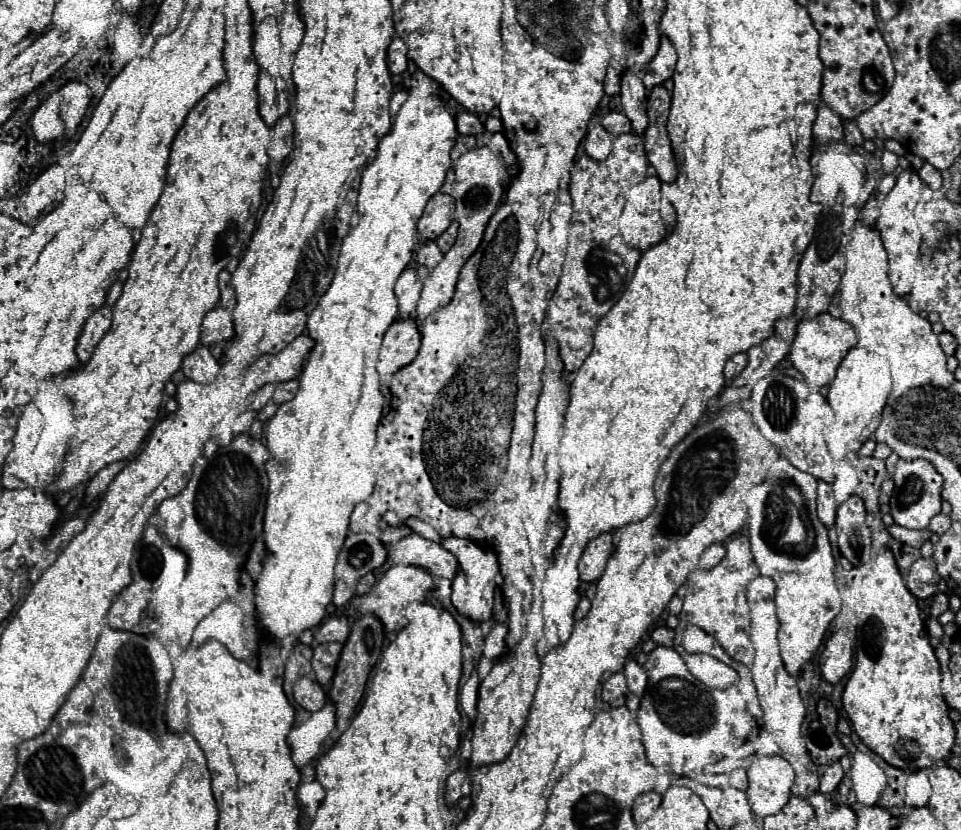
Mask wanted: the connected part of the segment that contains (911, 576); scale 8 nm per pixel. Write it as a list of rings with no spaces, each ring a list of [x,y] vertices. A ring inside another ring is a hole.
[[[921,557],[917,559],[907,577],[905,577],[905,583],[907,583],[907,589],[915,595],[915,597],[931,597],[935,591],[937,591],[937,581],[939,581],[939,575],[935,571],[937,563],[933,557]]]

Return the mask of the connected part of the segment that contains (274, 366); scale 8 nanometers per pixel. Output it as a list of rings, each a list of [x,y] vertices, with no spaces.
[[[301,335],[297,337],[293,343],[287,345],[287,349],[275,353],[275,355],[261,355],[255,363],[251,363],[245,371],[245,381],[241,385],[241,393],[253,393],[257,389],[261,389],[263,385],[275,381],[281,383],[277,379],[289,381],[291,377],[295,377],[301,367],[303,361],[307,359],[307,353],[313,345],[313,339],[309,335]]]

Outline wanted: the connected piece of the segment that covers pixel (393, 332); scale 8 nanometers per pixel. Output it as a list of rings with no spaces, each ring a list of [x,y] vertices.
[[[413,317],[395,319],[385,331],[377,371],[381,379],[391,377],[397,369],[411,363],[421,347],[421,331]]]

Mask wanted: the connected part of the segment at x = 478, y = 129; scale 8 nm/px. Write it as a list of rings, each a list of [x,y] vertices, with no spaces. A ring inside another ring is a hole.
[[[463,111],[455,117],[455,123],[457,123],[457,131],[463,135],[463,133],[473,133],[473,135],[483,135],[485,133],[485,127],[481,125],[481,121],[477,119],[477,115],[469,113],[469,111]]]

